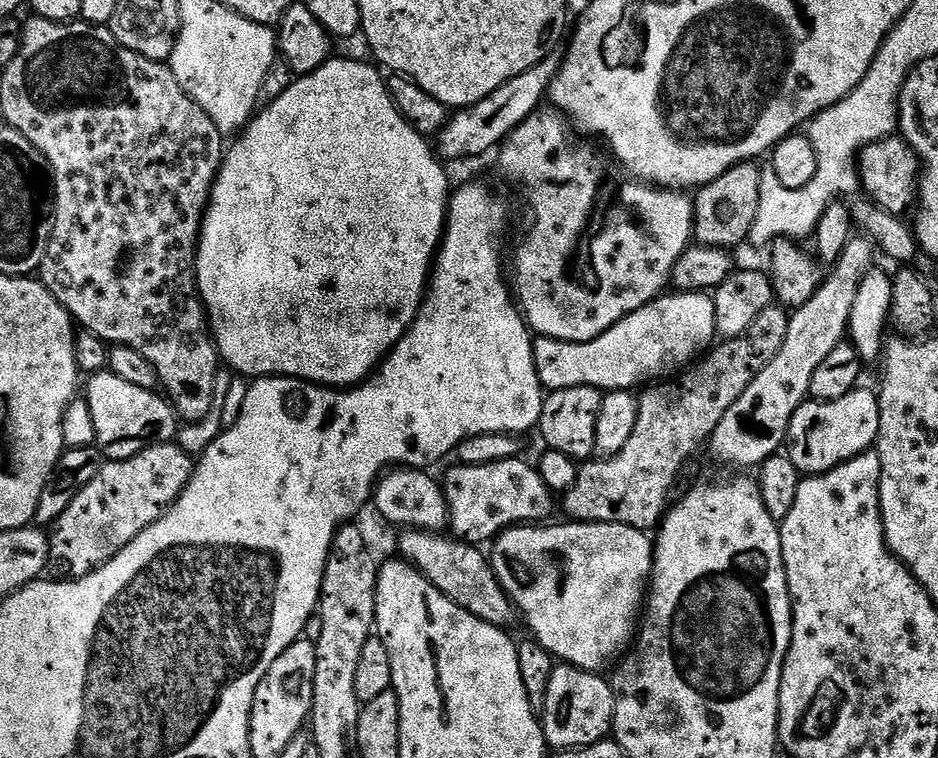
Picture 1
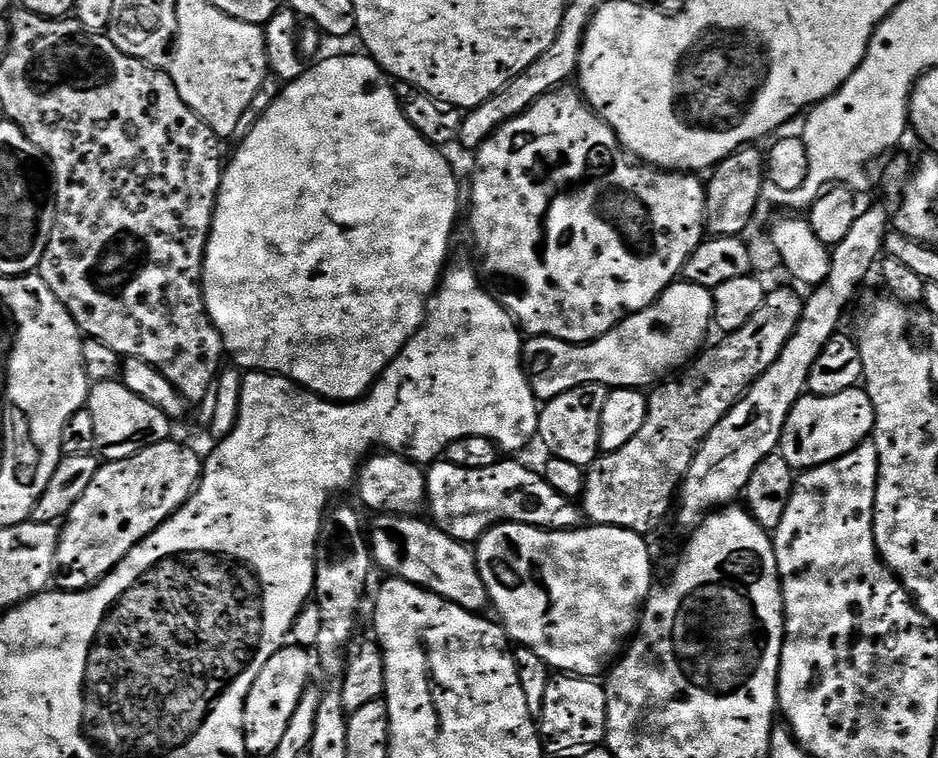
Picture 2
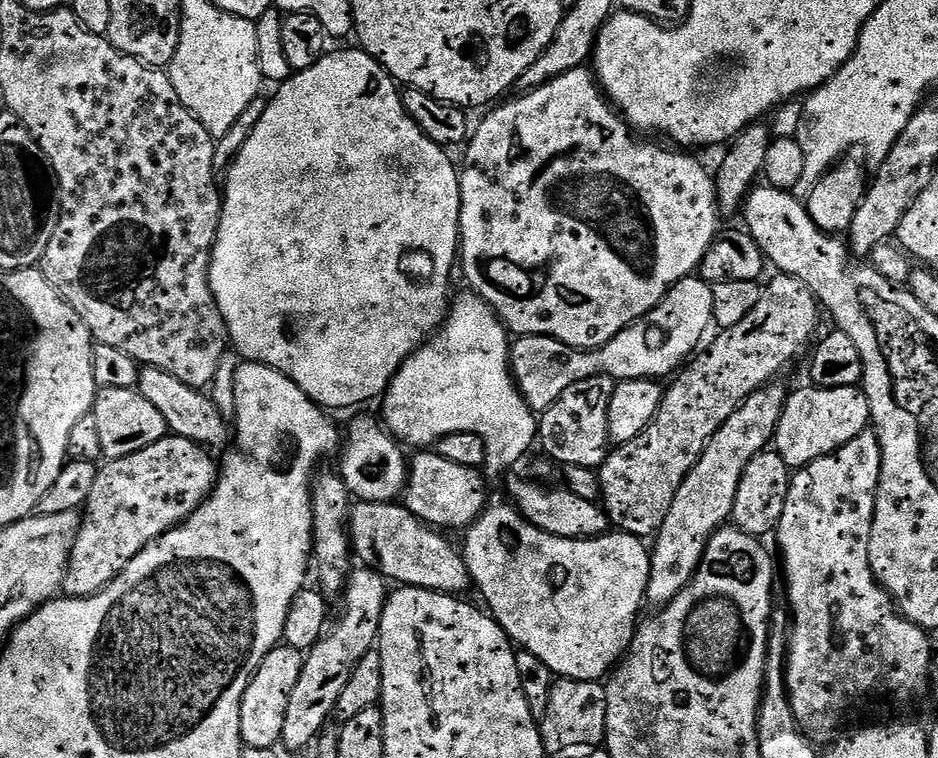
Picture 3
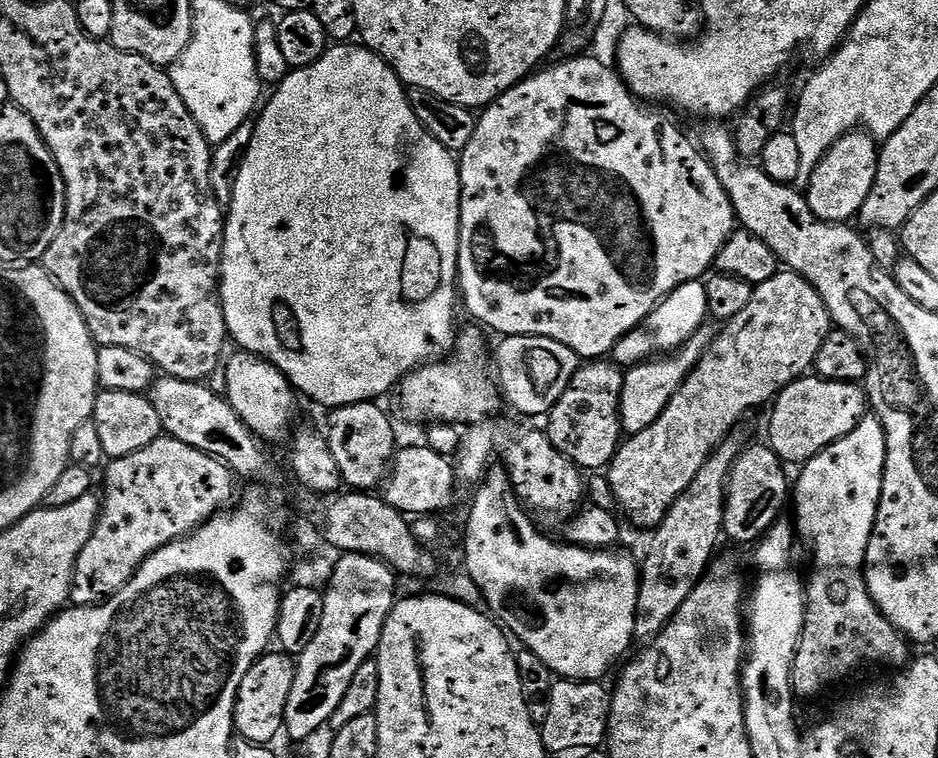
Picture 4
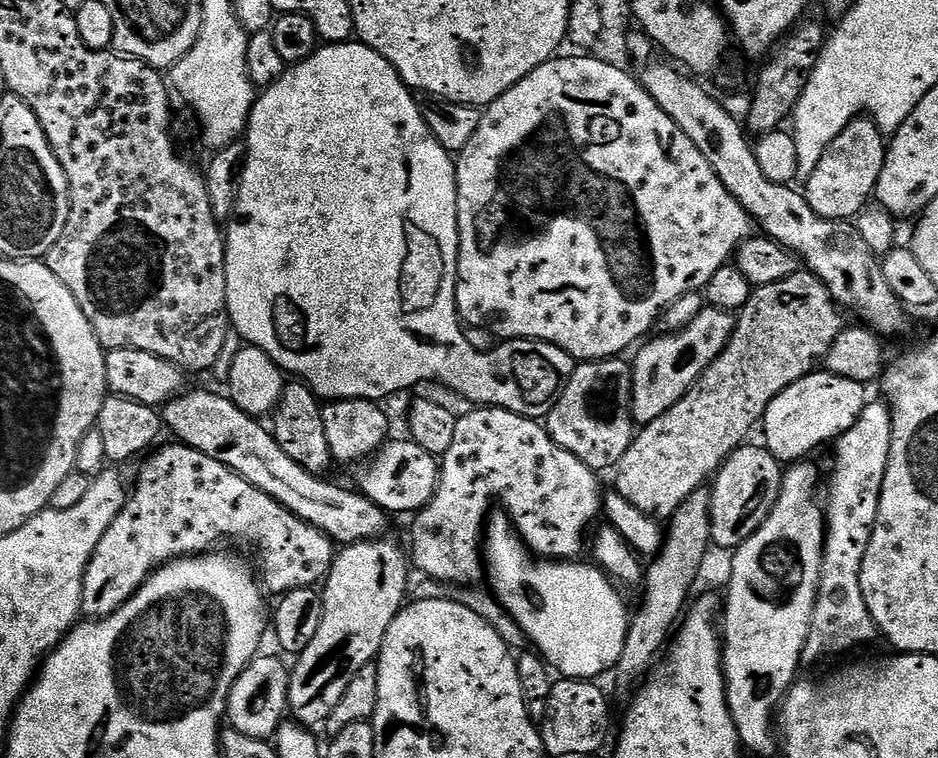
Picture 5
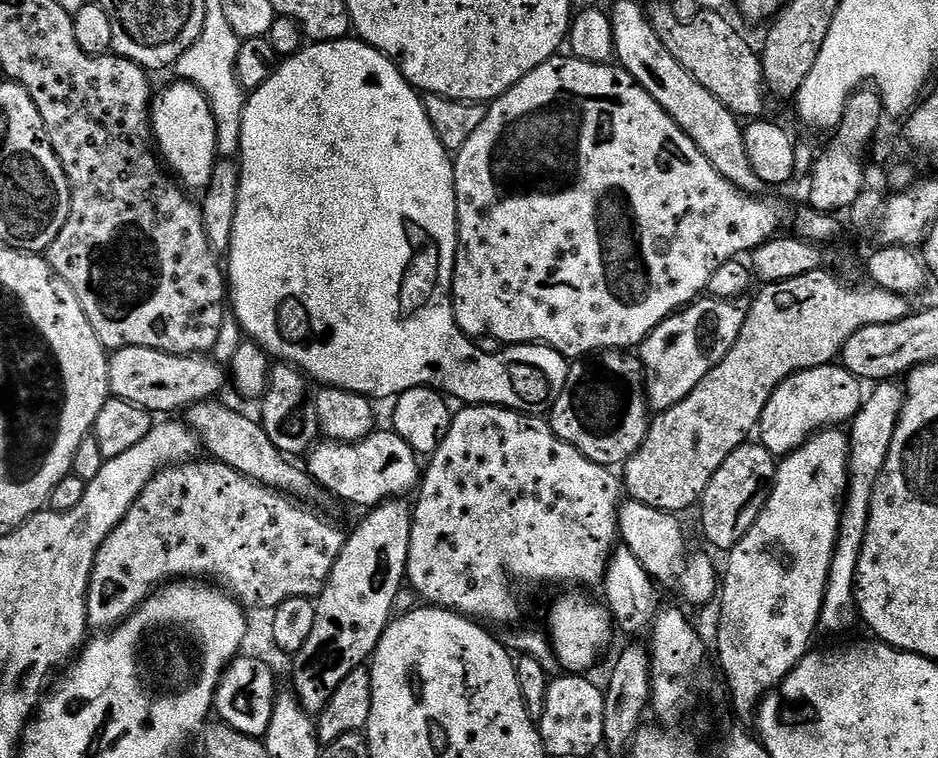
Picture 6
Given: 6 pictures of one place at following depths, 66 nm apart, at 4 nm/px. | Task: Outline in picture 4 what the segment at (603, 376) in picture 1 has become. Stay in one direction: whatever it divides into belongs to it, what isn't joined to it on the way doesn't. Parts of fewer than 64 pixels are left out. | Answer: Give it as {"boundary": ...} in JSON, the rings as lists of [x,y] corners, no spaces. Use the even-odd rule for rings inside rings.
{"boundary":[[[691,280],[678,286],[637,328],[630,330],[630,334],[617,342],[614,349],[615,363],[627,370],[636,364],[643,364],[645,360],[663,358],[679,350],[699,328],[705,327],[709,319],[707,289],[707,283],[700,280]],[[505,336],[499,342],[494,348],[494,376],[503,403],[524,416],[547,417],[570,386],[570,378],[582,367],[581,356],[570,346],[541,336]]]}

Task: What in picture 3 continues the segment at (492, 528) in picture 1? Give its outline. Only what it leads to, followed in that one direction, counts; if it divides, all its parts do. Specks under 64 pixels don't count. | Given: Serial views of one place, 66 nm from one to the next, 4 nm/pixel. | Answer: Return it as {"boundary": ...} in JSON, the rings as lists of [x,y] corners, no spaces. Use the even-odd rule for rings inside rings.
{"boundary":[[[417,451],[410,460],[408,484],[404,488],[402,503],[423,524],[437,530],[448,530],[444,528],[467,530],[485,515],[489,507],[488,488],[484,485],[482,473],[480,468],[458,466],[458,462],[442,458],[439,451]],[[512,480],[508,484],[507,499],[511,501],[517,512],[542,530],[545,536],[570,538],[571,540],[593,540],[605,535],[609,531],[610,521],[608,513],[597,501],[578,498],[578,494],[571,492],[566,486],[560,488],[543,488],[532,480]]]}

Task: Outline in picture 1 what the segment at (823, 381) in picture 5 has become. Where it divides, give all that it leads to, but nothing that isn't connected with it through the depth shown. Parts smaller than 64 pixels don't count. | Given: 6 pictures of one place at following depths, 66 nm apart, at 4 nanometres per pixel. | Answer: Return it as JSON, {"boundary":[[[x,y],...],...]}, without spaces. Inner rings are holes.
{"boundary":[[[857,386],[852,389],[850,394],[837,400],[809,399],[800,405],[794,418],[790,418],[786,454],[790,458],[790,462],[794,462],[794,466],[805,477],[821,476],[824,472],[829,472],[850,462],[850,458],[861,456],[863,452],[869,451],[875,445],[880,429],[880,398],[873,389],[871,392],[870,389],[864,387]]]}

